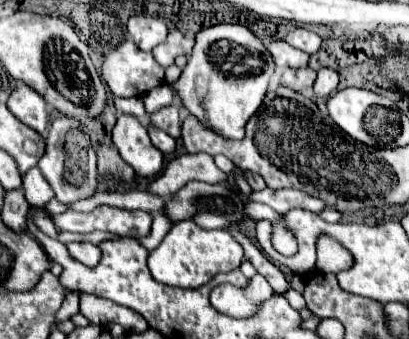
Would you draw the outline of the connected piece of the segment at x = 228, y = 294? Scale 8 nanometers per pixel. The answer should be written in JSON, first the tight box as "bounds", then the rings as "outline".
{"bounds":[211,274,267,318],"outline":[[[255,274],[247,288],[235,288],[231,284],[221,284],[211,292],[211,304],[215,310],[233,316],[247,318],[253,316],[257,306],[267,300],[267,280]]]}

